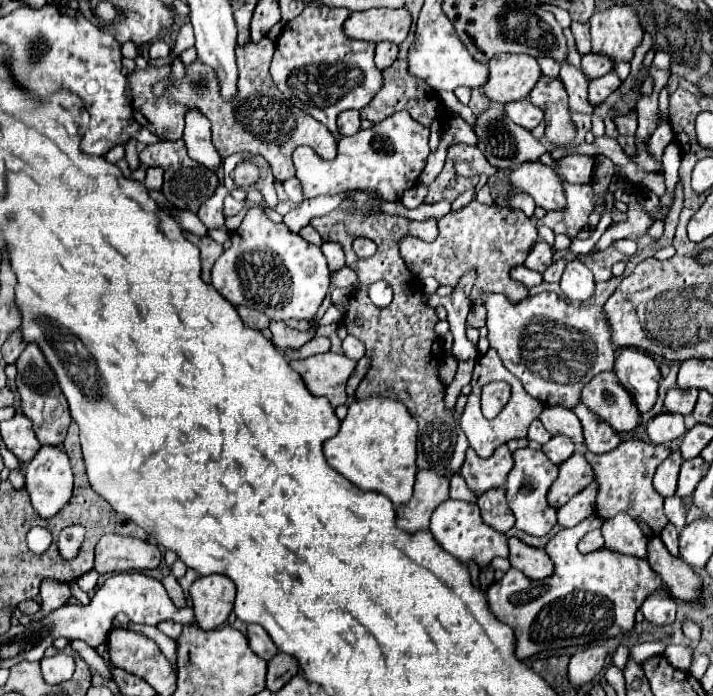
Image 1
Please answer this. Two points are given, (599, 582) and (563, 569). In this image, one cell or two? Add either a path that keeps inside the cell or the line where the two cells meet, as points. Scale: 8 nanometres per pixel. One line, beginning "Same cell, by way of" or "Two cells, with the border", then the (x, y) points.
Same cell, by way of (587, 577)

